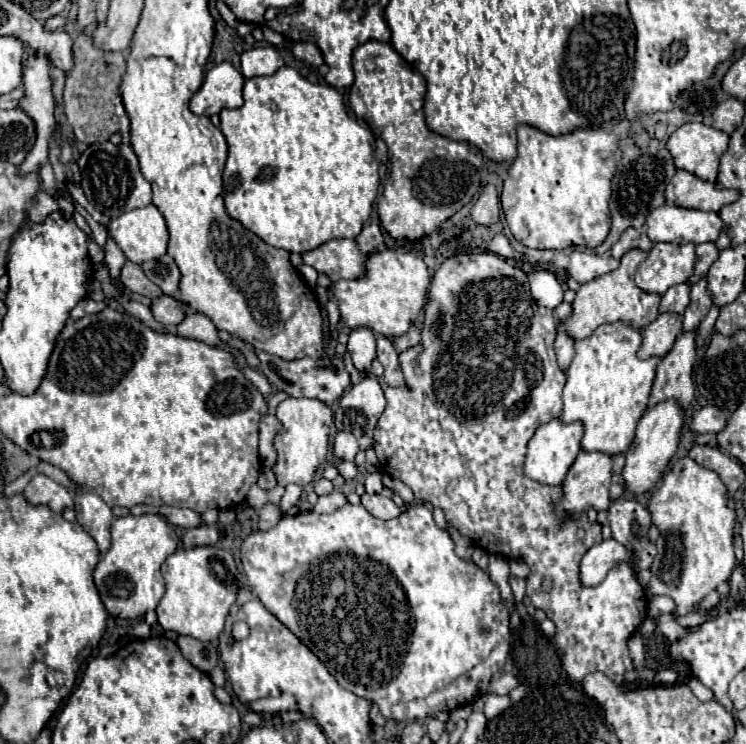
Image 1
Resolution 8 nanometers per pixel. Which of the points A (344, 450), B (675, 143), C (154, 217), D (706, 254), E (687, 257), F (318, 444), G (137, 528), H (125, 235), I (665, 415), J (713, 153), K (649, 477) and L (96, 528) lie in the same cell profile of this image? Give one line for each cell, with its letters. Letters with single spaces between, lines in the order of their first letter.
A
B J
C H
D
E
F
G
I K
L

